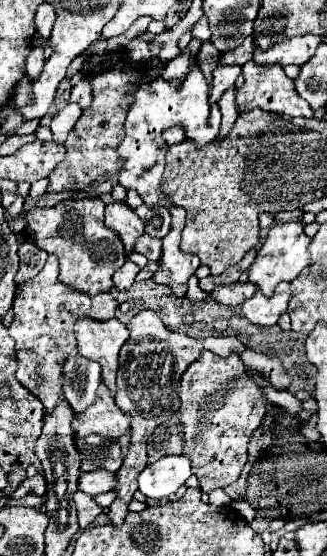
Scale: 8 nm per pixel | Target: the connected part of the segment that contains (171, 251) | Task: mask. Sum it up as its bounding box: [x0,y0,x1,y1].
[152,205,200,297]

